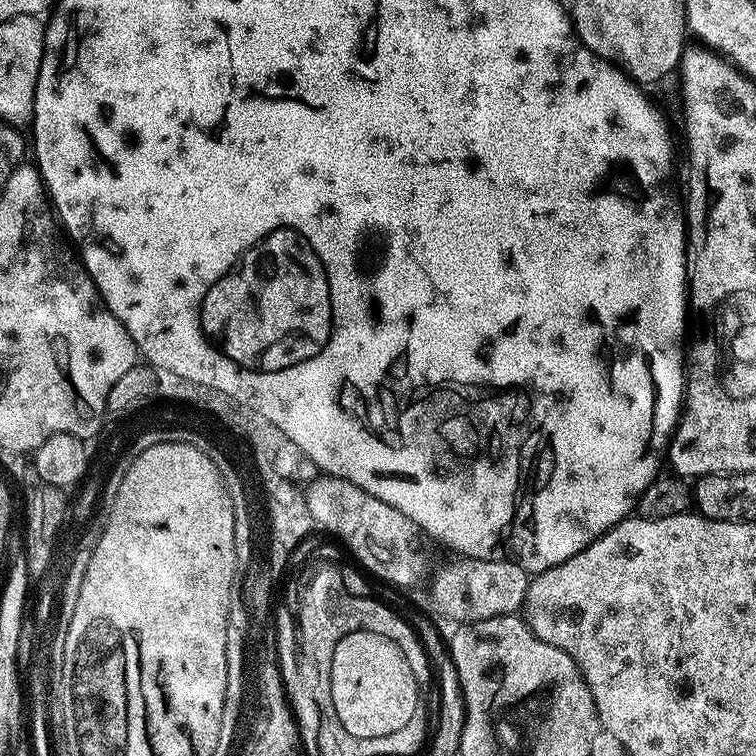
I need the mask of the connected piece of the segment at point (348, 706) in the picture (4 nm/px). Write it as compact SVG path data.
M373 632L346 634L346 638L338 642L338 650L330 666L330 690L334 690L334 710L338 714L338 722L342 722L342 726L346 726L354 738L374 738L379 742L391 738L394 730L402 730L422 700L421 689L415 684L410 662L406 662L402 650L393 640Z

